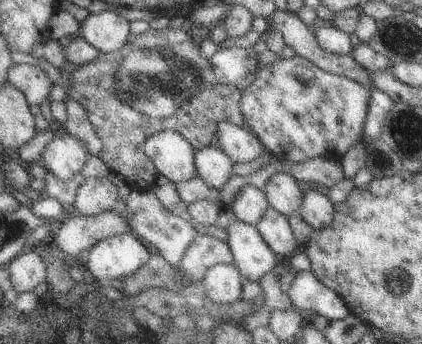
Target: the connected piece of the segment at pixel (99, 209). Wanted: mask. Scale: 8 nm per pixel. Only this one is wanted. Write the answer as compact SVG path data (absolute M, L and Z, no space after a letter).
M88 177L78 187L71 212L82 217L96 216L112 211L118 199L118 188L109 178Z

